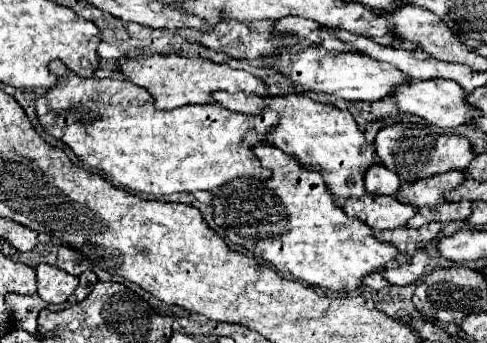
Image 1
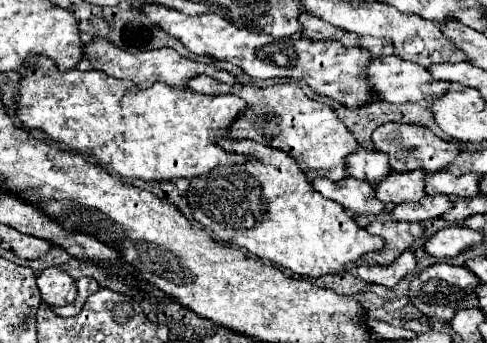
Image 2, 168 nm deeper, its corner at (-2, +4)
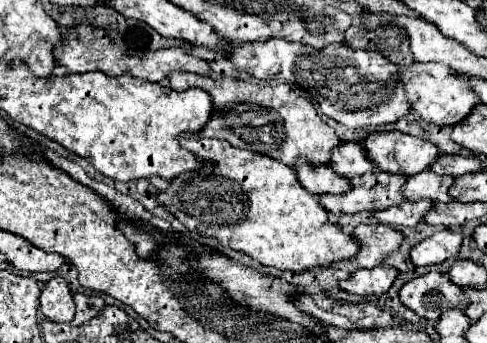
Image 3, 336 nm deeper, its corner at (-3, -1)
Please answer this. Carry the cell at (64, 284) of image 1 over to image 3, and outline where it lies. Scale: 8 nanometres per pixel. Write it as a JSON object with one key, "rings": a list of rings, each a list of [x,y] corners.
{"rings":[[[54,276],[40,292],[40,310],[54,322],[70,322],[74,318],[74,298],[64,276]]]}

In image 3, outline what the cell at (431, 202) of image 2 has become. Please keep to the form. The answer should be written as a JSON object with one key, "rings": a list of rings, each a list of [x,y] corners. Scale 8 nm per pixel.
{"rings":[[[418,200],[418,202],[404,202],[386,210],[374,212],[378,222],[392,224],[392,226],[416,226],[424,220],[426,212],[432,210],[434,202],[430,200]]]}

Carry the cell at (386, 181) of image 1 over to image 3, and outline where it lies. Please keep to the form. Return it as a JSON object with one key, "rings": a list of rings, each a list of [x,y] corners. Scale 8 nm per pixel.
{"rings":[[[342,142],[338,148],[332,150],[332,170],[344,178],[354,178],[362,176],[370,170],[376,170],[374,162],[368,158],[364,146],[358,142]]]}

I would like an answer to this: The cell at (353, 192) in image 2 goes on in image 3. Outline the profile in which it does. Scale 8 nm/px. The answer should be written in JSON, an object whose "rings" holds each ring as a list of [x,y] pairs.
{"rings":[[[298,160],[296,176],[310,194],[348,194],[350,192],[350,180],[334,174],[330,166],[314,166],[306,160]]]}

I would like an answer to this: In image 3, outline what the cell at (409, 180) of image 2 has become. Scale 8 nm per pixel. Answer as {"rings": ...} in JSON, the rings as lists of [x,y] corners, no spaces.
{"rings":[[[376,170],[372,174],[352,178],[350,184],[352,184],[352,192],[348,192],[348,194],[318,196],[320,204],[330,212],[356,214],[362,210],[370,210],[370,212],[386,210],[390,206],[398,206],[398,204],[406,202],[404,194],[402,194],[406,176],[394,176],[394,174]]]}

